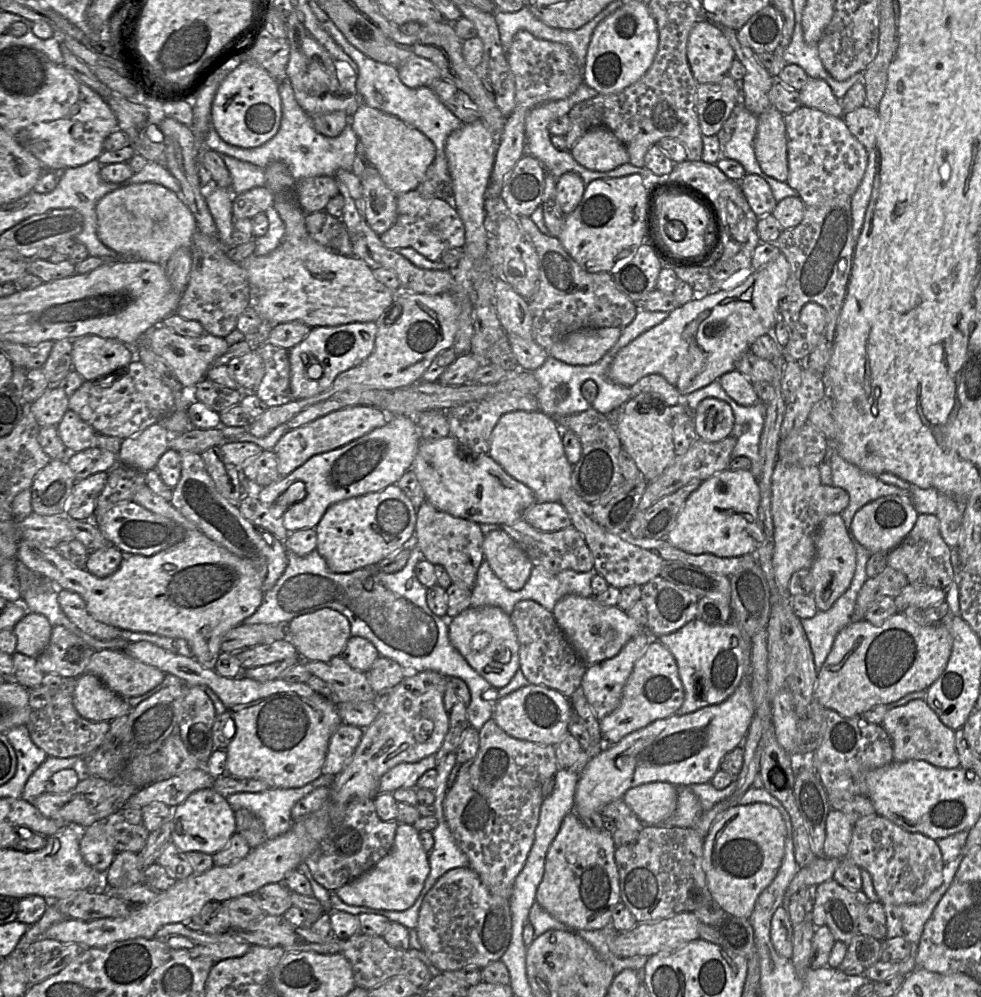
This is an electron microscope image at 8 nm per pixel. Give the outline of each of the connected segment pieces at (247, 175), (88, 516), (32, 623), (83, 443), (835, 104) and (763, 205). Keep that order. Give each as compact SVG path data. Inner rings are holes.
M223 153L220 155L231 175L230 190L233 195L242 194L254 187L265 186L264 169Z
M98 472L76 482L66 514L77 520L91 520L94 517L98 496L108 480L108 472Z
M27 612L13 628L17 638L16 651L37 658L48 646L52 629L44 615Z
M70 409L57 425L57 429L63 444L70 453L97 447L97 436L99 434Z
M810 78L799 91L802 106L820 110L834 117L843 117L842 102L833 94L832 89L822 79Z
M746 174L739 184L750 208L758 217L773 212L778 202L770 185L763 178L756 174Z

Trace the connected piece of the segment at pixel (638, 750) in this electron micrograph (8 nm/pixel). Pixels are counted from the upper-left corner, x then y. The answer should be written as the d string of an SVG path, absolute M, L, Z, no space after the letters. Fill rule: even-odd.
M748 673L747 676L743 675L735 691L723 702L702 707L691 713L673 714L657 719L647 726L629 733L618 743L607 746L590 757L579 775L573 811L581 820L594 812L601 813L607 804L622 799L627 790L644 783L659 781L669 782L675 786L690 786L710 782L720 769L722 758L735 747L743 744L754 714L755 707Z

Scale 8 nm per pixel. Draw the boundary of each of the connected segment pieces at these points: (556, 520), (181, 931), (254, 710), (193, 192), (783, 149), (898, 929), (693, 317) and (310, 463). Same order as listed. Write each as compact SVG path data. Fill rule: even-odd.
M535 502L523 514L523 519L541 531L557 531L571 525L571 519L558 502Z
M169 923L162 926L154 938L178 949L186 949L190 956L209 957L215 963L243 956L251 947L230 932L208 934L189 929L184 923Z
M148 641L130 642L122 651L136 660L158 668L165 674L177 676L186 686L207 686L217 695L230 713L235 727L234 736L225 748L226 774L238 778L262 780L269 788L298 788L322 775L330 738L342 724L334 699L318 694L306 683L289 683L278 678L259 682L243 675L235 678L223 677L214 669L203 667L194 657L172 653Z
M165 116L159 122L159 129L164 137L166 168L177 179L182 189L182 201L192 212L197 229L209 236L217 237L217 227L208 209L204 187L201 185L196 168L195 136L192 128Z
M770 107L758 116L754 151L762 171L780 181L788 179L787 133L784 115Z
M961 852L955 859L945 863L942 871L943 880L941 885L924 902L901 905L883 904L886 914L887 939L903 937L916 948L922 936L925 923L950 886L963 856Z
M780 252L771 262L766 266L753 269L751 268L743 277L740 278L740 284L732 289L718 289L707 294L696 295L694 292L694 297L683 305L678 306L676 309L669 312L669 315L658 325L650 328L646 332L639 335L628 345L623 347L616 354L610 368L608 371L609 378L618 384L630 387L636 383L642 377L649 374L659 374L663 376L667 382L674 386L681 395L687 395L703 386L708 385L714 380L717 380L725 372L735 369L736 361L738 358L750 350L751 344L760 336L767 334L771 327L774 325L776 319L779 317L779 303L783 292L785 291L786 282L789 276L789 263L785 255Z
M389 415L389 420L384 426L376 428L340 448L313 456L305 464L287 476L282 477L279 481L266 487L257 488L255 496L264 506L269 508L275 517L282 517L283 525L289 532L315 528L331 505L348 498L381 491L387 486L396 484L404 472L410 469L420 441L421 436L415 418L404 415ZM297 481L304 483L306 491L305 497L301 500L304 501L305 506L305 517L302 519L295 518L291 515L290 507L292 505L285 506L278 504L278 499Z

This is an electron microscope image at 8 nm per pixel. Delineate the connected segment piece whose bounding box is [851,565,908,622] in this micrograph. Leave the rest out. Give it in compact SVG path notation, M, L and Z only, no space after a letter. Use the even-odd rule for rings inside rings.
M886 566L879 574L874 577L868 578L863 586L861 587L852 615L851 622L856 622L863 620L868 608L878 599L888 596L895 598L908 584L906 576L899 570L892 568L891 566Z

